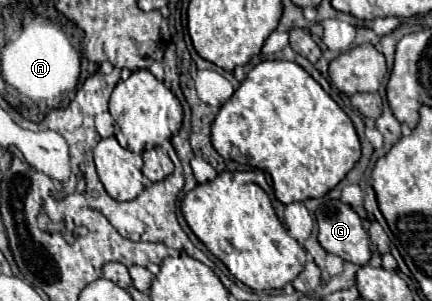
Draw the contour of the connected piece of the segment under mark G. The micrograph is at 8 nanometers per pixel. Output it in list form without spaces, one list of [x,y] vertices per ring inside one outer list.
[[[325,200],[315,212],[319,244],[347,262],[365,266],[371,258],[369,236],[359,214],[341,200]]]

